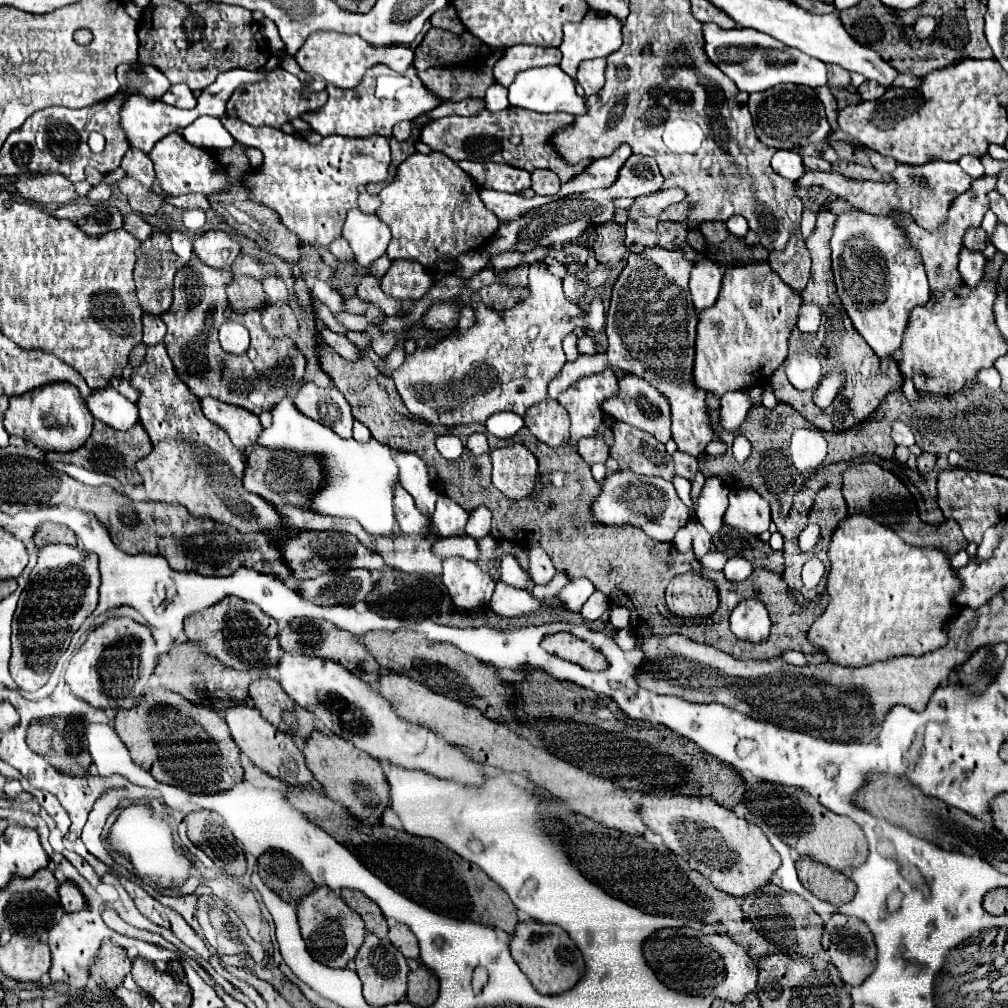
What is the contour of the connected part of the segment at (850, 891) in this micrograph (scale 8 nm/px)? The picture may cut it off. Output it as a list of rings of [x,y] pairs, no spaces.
[[[800,858],[796,862],[796,870],[802,886],[824,902],[840,906],[852,900],[856,894],[856,884],[850,878],[832,870],[830,866],[820,866],[820,862]]]

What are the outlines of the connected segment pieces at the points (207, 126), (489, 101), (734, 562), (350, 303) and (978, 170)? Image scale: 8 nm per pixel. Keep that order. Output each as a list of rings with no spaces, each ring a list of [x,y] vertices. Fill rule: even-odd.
[[[198,118],[196,122],[192,122],[190,126],[180,130],[182,138],[198,148],[230,148],[234,146],[234,138],[230,136],[230,132],[220,124],[218,118]]]
[[[494,82],[494,84],[486,90],[484,104],[486,104],[486,108],[492,110],[492,112],[504,110],[504,108],[508,106],[508,92],[506,92],[506,88],[500,86],[498,82]]]
[[[736,556],[736,558],[730,558],[728,562],[726,562],[726,566],[724,566],[724,576],[728,578],[728,580],[736,580],[736,582],[740,582],[740,580],[746,580],[750,574],[752,574],[752,564],[746,560],[746,558],[740,558],[740,556]]]
[[[344,296],[344,306],[348,306],[348,312],[352,312],[352,314],[366,314],[370,304],[360,300],[358,296]]]
[[[962,156],[962,158],[958,160],[958,164],[960,164],[960,166],[964,168],[964,172],[970,174],[972,178],[984,176],[984,166],[982,166],[980,158],[976,158],[976,156]]]

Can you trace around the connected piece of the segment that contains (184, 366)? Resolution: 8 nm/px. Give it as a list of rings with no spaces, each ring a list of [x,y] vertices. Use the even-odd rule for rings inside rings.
[[[192,258],[186,266],[176,272],[174,278],[174,302],[162,320],[168,328],[164,336],[164,344],[168,356],[180,376],[180,380],[196,394],[198,398],[218,398],[226,404],[234,404],[250,410],[252,414],[260,414],[264,410],[272,410],[276,402],[280,402],[292,388],[300,384],[306,368],[306,360],[296,344],[288,338],[270,336],[270,350],[256,350],[256,358],[250,354],[234,356],[220,348],[218,328],[222,324],[222,310],[230,310],[226,298],[226,286],[232,282],[230,270],[216,270],[206,264],[196,264],[198,258]],[[232,370],[232,380],[226,376]]]

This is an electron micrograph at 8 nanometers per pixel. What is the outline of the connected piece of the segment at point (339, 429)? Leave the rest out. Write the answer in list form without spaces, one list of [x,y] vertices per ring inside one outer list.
[[[308,382],[298,390],[294,406],[304,416],[332,428],[340,438],[352,438],[352,410],[336,388],[320,388]]]

